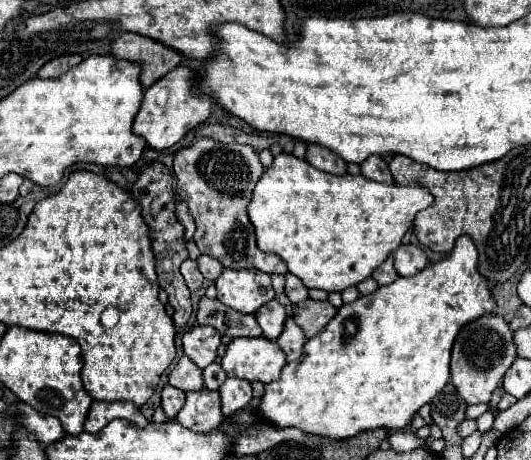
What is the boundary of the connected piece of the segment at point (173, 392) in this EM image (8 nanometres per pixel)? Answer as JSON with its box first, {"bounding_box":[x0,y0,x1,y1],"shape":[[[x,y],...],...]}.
{"bounding_box":[161,386,185,420],"shape":[[[173,386],[163,388],[161,406],[163,406],[169,420],[173,420],[177,416],[177,412],[181,410],[183,404],[185,404],[185,392],[179,392],[179,388],[173,388]]]}

